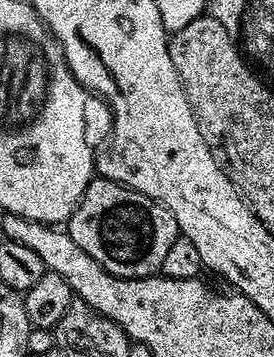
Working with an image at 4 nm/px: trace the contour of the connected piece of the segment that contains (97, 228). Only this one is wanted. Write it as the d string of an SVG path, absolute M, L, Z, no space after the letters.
M94 177L67 220L71 241L107 273L124 279L143 279L160 268L163 257L179 238L175 217L162 203L122 183Z

